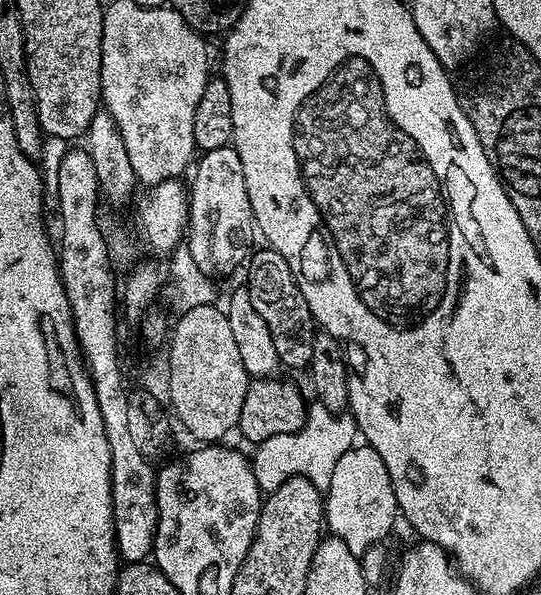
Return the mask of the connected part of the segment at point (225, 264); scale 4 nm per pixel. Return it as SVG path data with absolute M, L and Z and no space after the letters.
M235 147L205 152L195 164L196 171L190 183L186 246L198 269L208 278L232 272L249 258L252 235L255 236L255 219L250 209L249 193L243 176L242 161Z

